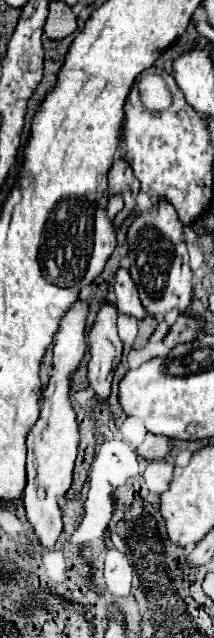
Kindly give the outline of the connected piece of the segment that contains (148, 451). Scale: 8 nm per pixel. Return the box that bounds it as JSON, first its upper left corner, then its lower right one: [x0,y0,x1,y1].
[138,434,172,460]

